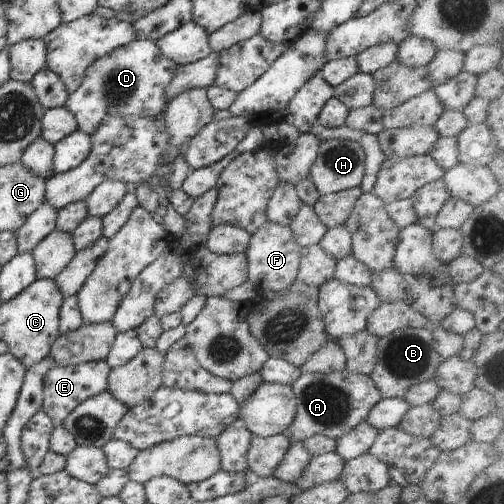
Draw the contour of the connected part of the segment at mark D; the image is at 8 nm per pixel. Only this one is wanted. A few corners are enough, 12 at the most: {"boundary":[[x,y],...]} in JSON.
{"boundary":[[133,40],[90,64],[65,107],[108,114],[156,118],[177,64]]}

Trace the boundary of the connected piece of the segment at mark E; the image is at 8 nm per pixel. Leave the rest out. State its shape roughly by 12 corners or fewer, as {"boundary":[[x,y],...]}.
{"boundary":[[105,360],[54,366],[41,410],[56,424],[108,391]]}

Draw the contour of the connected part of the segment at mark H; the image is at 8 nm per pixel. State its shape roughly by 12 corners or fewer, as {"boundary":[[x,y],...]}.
{"boundary":[[320,142],[310,177],[321,195],[360,187],[364,150]]}

